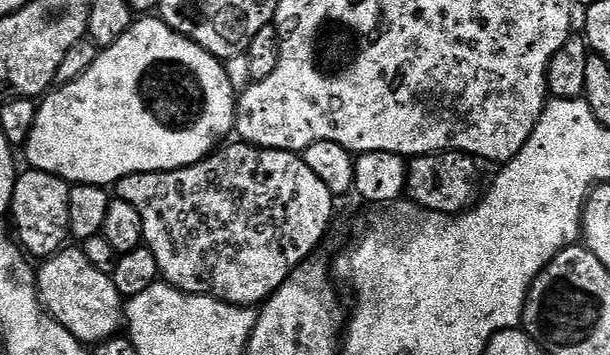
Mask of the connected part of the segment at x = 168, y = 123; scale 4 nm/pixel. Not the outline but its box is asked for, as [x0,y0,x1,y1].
[23,18,238,186]

